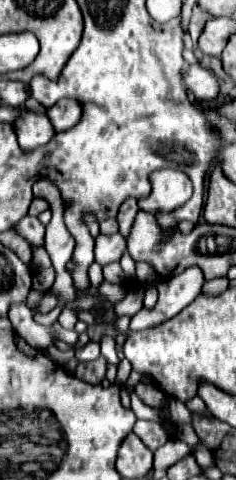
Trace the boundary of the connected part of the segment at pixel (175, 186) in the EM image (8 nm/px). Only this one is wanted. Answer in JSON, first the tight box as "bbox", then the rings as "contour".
{"bbox":[139,169,191,211],"contour":[[[165,169],[161,173],[153,173],[151,183],[151,195],[139,199],[139,207],[143,211],[173,211],[177,205],[183,205],[191,197],[191,179],[185,173]]]}

